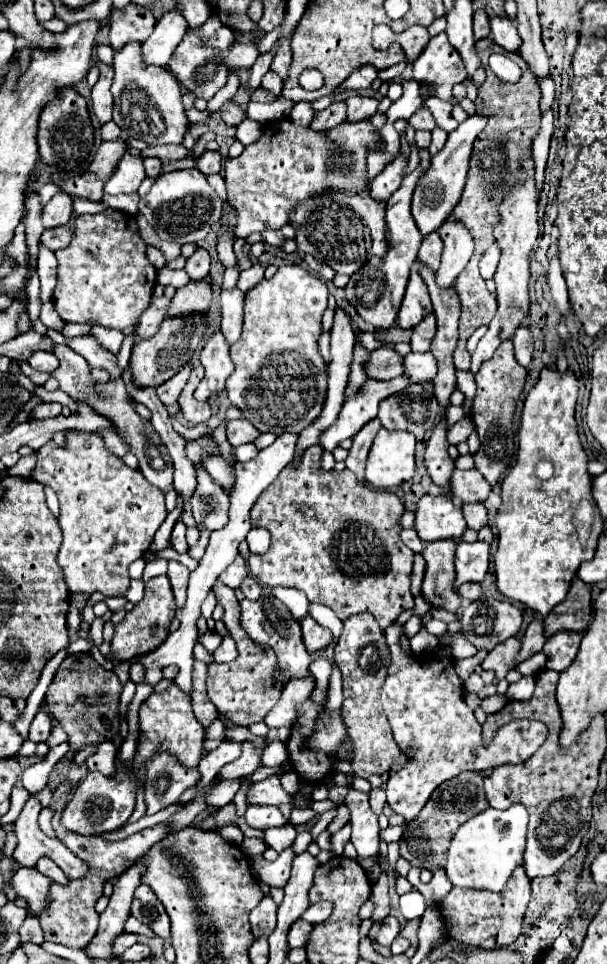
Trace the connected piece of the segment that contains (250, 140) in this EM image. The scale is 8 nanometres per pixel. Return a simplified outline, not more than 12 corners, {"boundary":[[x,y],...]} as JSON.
{"boundary":[[246,118],[234,140],[244,146],[262,136],[262,124]]}

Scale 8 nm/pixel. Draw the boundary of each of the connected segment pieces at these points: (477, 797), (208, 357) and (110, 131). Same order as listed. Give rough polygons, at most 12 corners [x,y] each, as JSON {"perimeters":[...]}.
{"perimeters":[[[482,772],[434,790],[400,840],[416,868],[442,868],[454,830],[486,810]],[[214,332],[202,348],[206,370],[194,392],[210,402],[226,390],[232,360],[222,332]],[[113,120],[101,127],[103,141],[120,136],[121,128]]]}

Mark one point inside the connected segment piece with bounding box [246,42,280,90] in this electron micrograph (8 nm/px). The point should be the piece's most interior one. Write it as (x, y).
(262, 65)

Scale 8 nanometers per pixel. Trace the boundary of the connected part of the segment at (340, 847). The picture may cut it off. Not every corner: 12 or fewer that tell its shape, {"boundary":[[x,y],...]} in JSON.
{"boundary":[[350,824],[332,836],[332,852],[342,854],[350,840]]}

